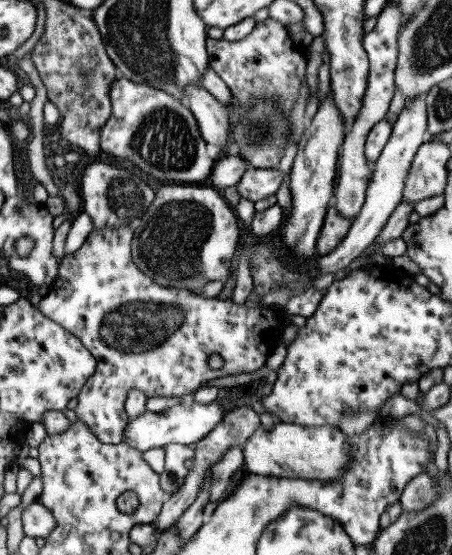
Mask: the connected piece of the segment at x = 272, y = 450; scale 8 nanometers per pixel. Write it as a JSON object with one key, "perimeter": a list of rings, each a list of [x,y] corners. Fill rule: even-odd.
{"perimeter":[[[275,421],[271,428],[264,430],[260,425],[250,435],[250,438],[240,447],[242,463],[248,474],[302,480],[320,480],[320,482],[336,482],[344,476],[344,468],[348,464],[348,445],[338,427],[320,425],[304,426],[296,423],[280,423]]]}

